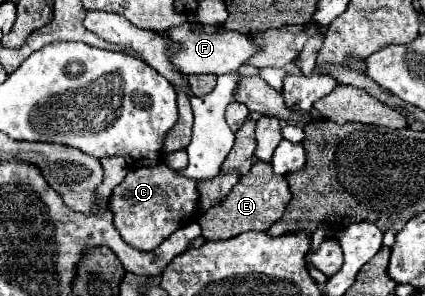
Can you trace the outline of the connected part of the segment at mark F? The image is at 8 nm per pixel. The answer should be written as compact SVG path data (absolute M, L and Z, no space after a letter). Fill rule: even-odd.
M185 22L183 26L171 28L165 32L171 40L181 44L181 50L173 56L173 66L181 70L183 74L231 74L237 72L241 66L247 64L247 60L257 54L257 46L249 42L249 38L241 32L229 32L219 26L207 26L207 24L189 24ZM209 70L219 70L219 72L209 72Z

